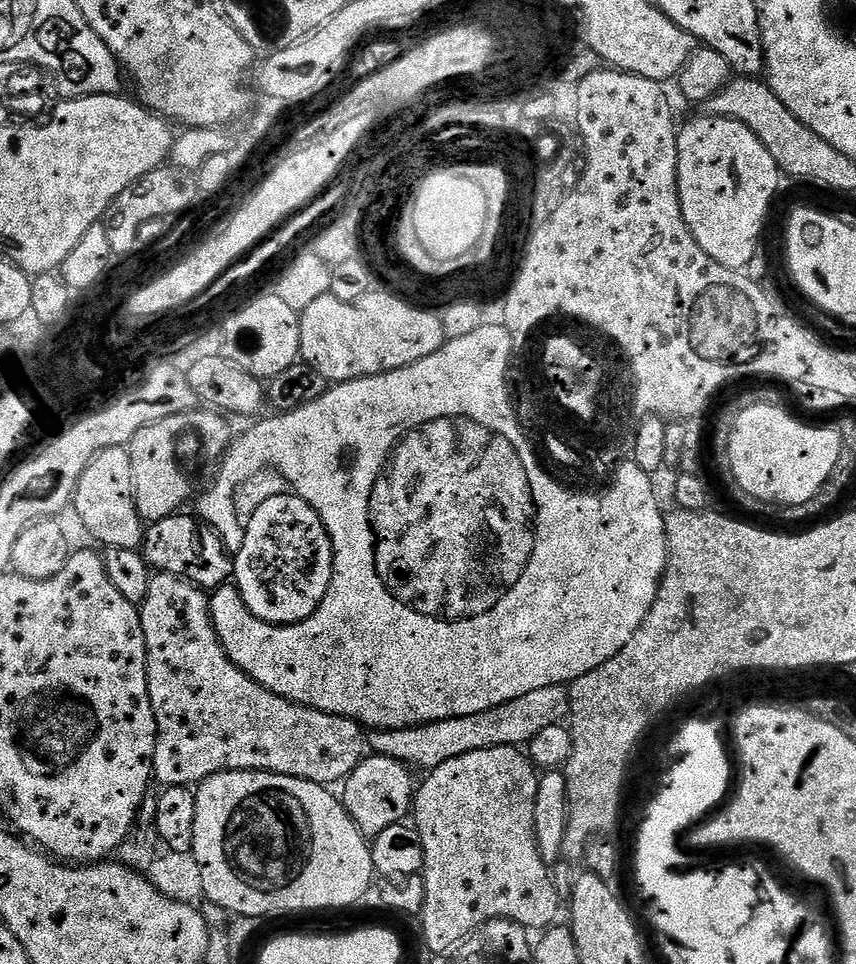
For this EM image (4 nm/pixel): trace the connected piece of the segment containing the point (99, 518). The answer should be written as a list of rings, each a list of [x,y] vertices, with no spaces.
[[[127,447],[99,452],[86,466],[76,487],[75,508],[81,526],[103,546],[139,549],[143,545],[146,528],[133,500],[131,454]]]

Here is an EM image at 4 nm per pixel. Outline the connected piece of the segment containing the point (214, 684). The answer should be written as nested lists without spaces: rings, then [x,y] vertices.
[[[156,572],[148,581],[148,589],[146,590],[146,598],[144,603],[139,605],[138,608],[140,614],[140,621],[142,622],[142,634],[144,635],[144,641],[146,642],[146,650],[148,651],[148,693],[150,694],[150,702],[152,703],[152,709],[154,710],[154,718],[156,719],[156,749],[152,755],[152,771],[157,781],[161,780],[161,785],[170,788],[187,788],[189,786],[199,786],[199,784],[206,778],[210,778],[214,774],[219,772],[273,772],[279,776],[297,776],[303,780],[309,780],[315,784],[323,784],[325,786],[332,786],[332,783],[343,782],[348,779],[348,775],[354,771],[354,769],[360,764],[361,760],[366,755],[366,732],[361,725],[357,724],[354,720],[347,720],[341,716],[335,716],[334,714],[326,714],[322,710],[314,710],[313,708],[307,708],[304,704],[293,704],[291,700],[282,698],[278,694],[274,694],[270,690],[266,690],[258,682],[254,682],[248,677],[248,673],[243,672],[240,667],[229,658],[226,654],[226,650],[220,645],[220,639],[216,633],[216,627],[212,624],[212,609],[210,607],[209,597],[206,595],[205,589],[197,588],[196,585],[190,583],[188,580],[184,580],[181,576],[175,576],[174,574],[166,574],[165,572]]]

